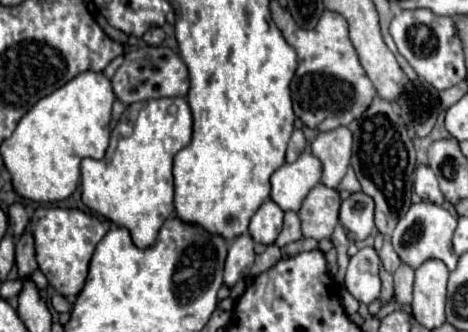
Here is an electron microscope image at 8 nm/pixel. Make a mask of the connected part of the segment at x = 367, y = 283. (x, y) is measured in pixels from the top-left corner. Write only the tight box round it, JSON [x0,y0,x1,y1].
[345,248,379,304]

